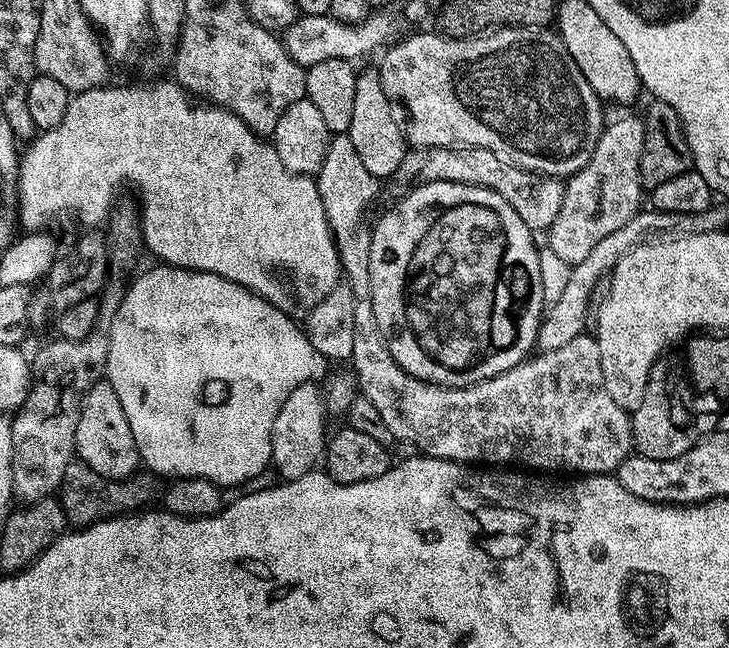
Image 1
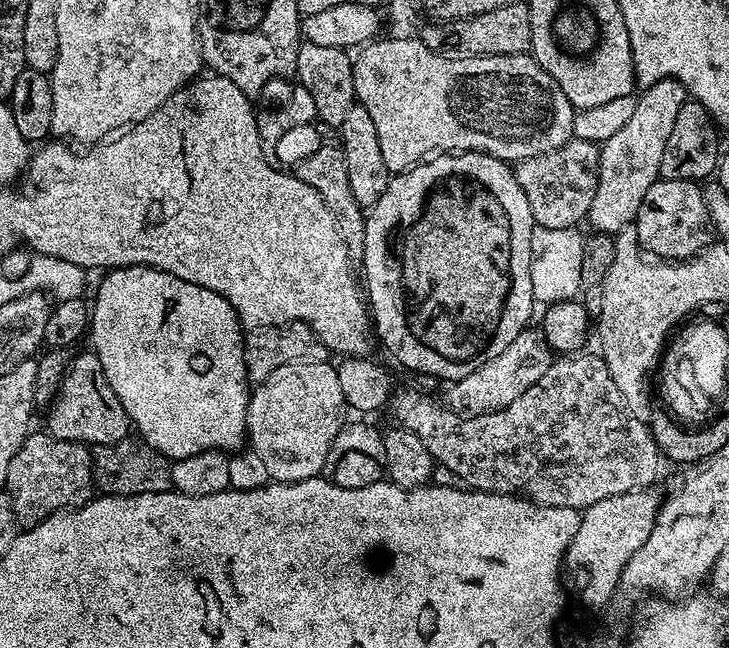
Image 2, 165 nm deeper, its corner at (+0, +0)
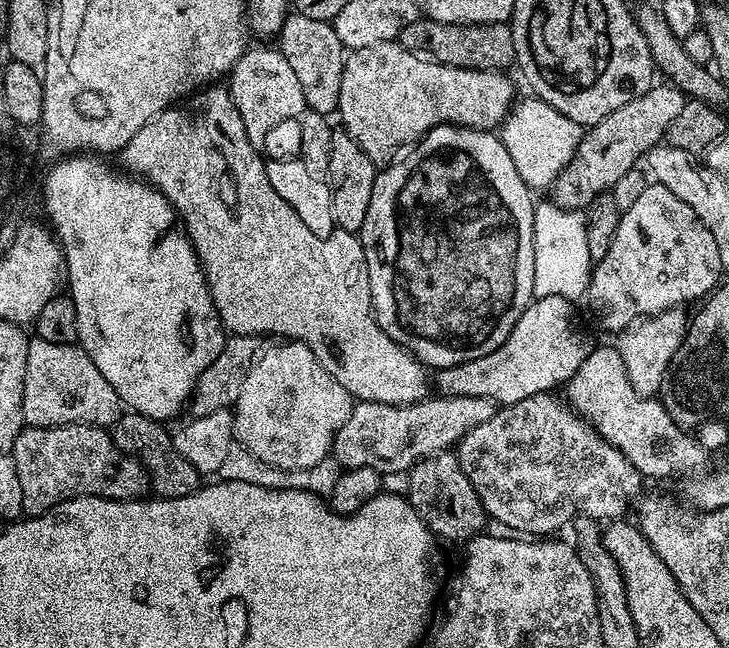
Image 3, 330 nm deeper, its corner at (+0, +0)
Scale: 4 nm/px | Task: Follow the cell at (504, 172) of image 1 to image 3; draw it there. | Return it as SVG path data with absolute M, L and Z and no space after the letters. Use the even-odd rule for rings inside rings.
M660 82L648 88L646 94L634 98L634 102L618 106L614 114L606 114L602 122L591 125L581 138L580 145L574 150L569 164L553 181L550 187L551 203L560 208L584 210L599 195L611 193L614 189L612 187L635 164L641 163L645 153L657 147L667 137L670 122L678 118L684 103L686 97L679 88L674 88L667 82Z

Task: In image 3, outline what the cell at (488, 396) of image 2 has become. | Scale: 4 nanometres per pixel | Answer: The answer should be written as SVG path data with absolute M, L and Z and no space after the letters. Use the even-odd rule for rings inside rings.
M486 397L425 398L417 404L379 404L359 401L350 418L338 430L331 455L341 469L372 468L375 472L408 472L420 460L447 452L474 426L490 422L498 410L495 400Z

